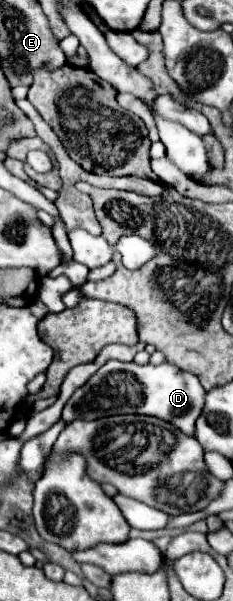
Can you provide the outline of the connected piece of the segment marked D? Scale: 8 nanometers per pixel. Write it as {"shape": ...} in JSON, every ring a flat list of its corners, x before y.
{"shape":[[108,360,82,388,72,394,64,406,62,418,66,422,72,422,78,418,96,420,114,414,146,414,174,422,174,426,178,426,184,434,194,434,194,422,202,412,204,396,206,390,198,378,176,368,174,364,164,362,160,366,138,366,134,362]]}

